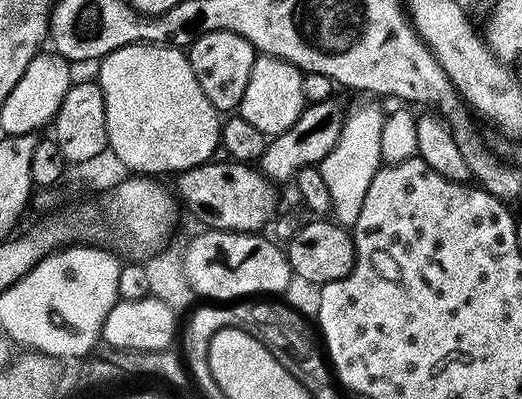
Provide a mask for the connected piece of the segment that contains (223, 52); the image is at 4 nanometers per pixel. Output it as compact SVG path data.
M216 30L196 35L188 48L192 74L196 74L196 82L200 82L200 90L204 90L204 98L212 102L219 114L230 114L238 109L244 98L244 90L248 90L248 78L252 74L252 66L256 59L256 50L240 34L228 30Z

